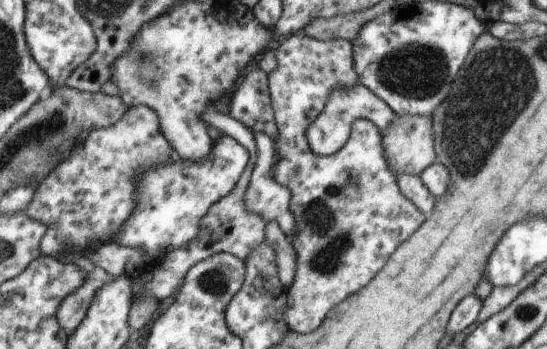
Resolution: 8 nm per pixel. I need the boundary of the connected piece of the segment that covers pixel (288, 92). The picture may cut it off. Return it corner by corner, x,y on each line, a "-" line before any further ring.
300,33
287,38
278,49
275,51
277,60
277,69
268,74
268,84
270,89
271,107
274,111
274,118
276,121
276,126
278,127
278,136
274,139
274,148
278,158
272,165
271,171
273,179
279,185
287,187
291,192
291,199
289,204
289,210
293,214
295,220
295,233
292,239
292,246
294,247
296,253
296,268
294,282
291,287
287,289
287,299
286,308
284,313
285,323
288,325
289,330
293,330
297,333
309,333
309,331
315,331
321,321
325,319
325,315
341,303
347,296
354,294
361,290
361,287
365,287
371,277
375,277
378,274
379,269
381,269
387,260
391,257
391,254
399,247
400,243
407,241
422,226
422,223
426,220
426,216
423,212
417,209
417,206
407,199
403,192
399,189
398,181
395,175
393,175
386,164
386,159
384,158
384,147
383,147
383,137
381,135
381,130
374,123
371,123
368,119
357,118
348,128
349,134
347,136
346,142
343,144
339,151
332,153
328,156
317,155
311,148
306,136
307,128
318,118
318,115
323,111
325,102
330,97
330,91
333,88
341,86
347,89
353,84
359,84
357,74
355,73
353,54
352,54
352,43
349,40
344,40
341,38
333,39
323,39
318,40
317,38
312,38
311,36
303,36

